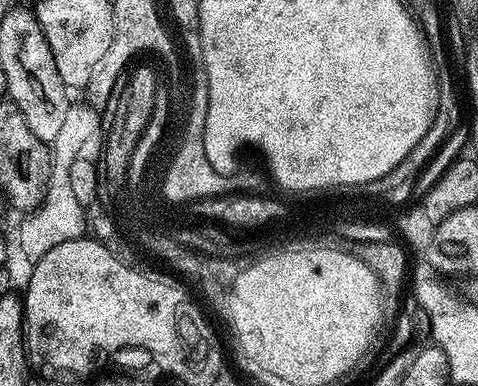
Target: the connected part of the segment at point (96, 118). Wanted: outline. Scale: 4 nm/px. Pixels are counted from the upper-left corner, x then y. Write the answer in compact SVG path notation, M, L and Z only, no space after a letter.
M80 103L78 105L69 105L64 117L63 125L56 136L51 147L52 164L50 182L47 184L47 192L44 195L43 202L33 209L27 216L29 216L20 226L20 248L23 254L29 259L29 263L36 263L45 257L54 247L60 246L63 242L79 239L83 235L84 216L86 216L85 209L76 199L73 192L71 192L70 169L71 165L77 161L80 150L89 145L93 139L92 134L96 133L100 126L101 113L89 107L87 104Z

